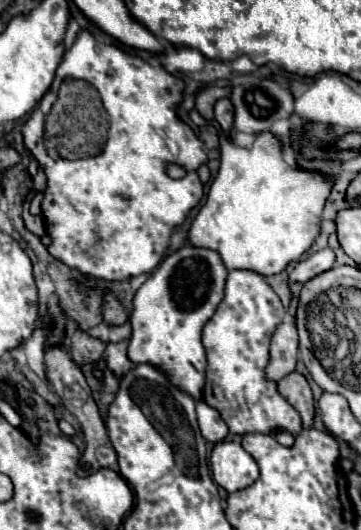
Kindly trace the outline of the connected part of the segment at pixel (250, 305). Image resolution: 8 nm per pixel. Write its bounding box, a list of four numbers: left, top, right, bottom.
[202,269,300,435]

